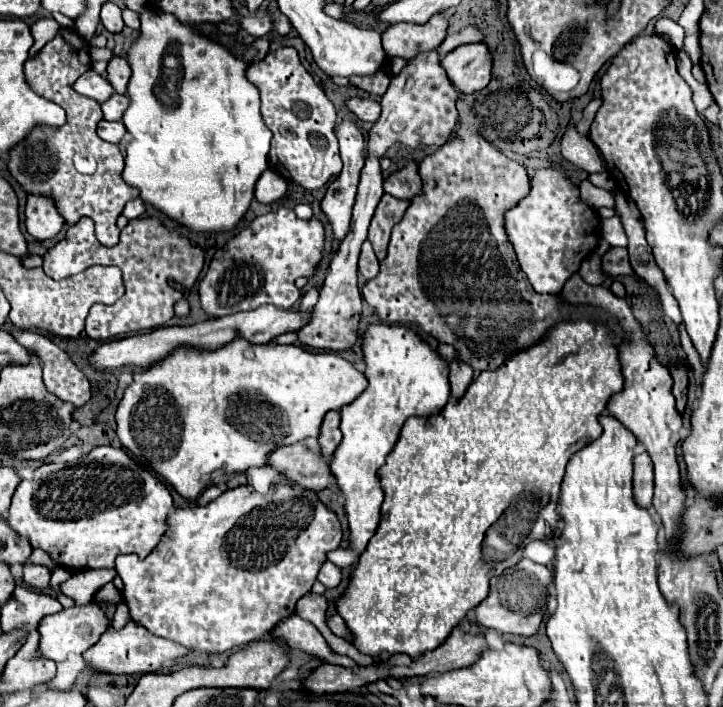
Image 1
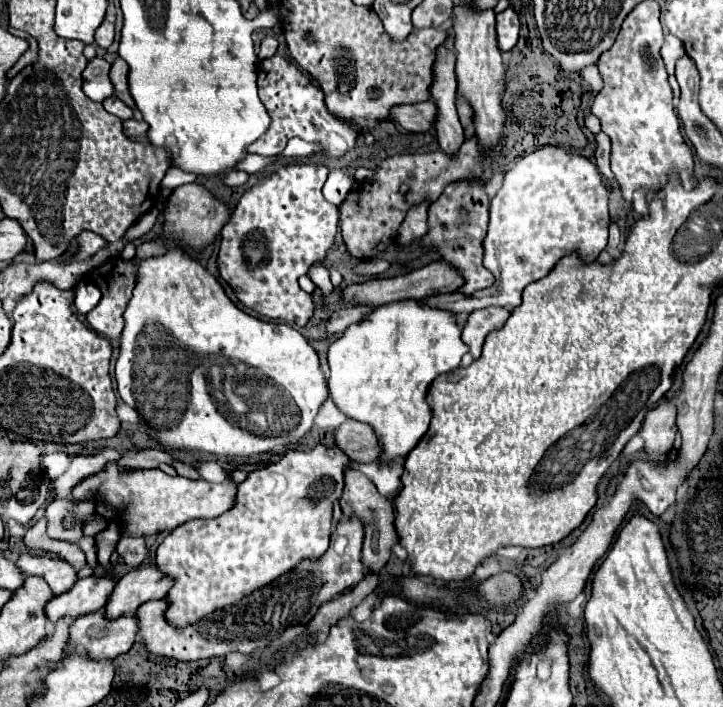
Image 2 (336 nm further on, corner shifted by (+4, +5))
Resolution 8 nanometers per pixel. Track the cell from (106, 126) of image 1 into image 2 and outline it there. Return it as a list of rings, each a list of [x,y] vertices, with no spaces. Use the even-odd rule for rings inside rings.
[[[128,119],[124,121],[124,133],[130,137],[138,137],[144,135],[148,131],[148,123],[146,121],[136,121],[136,119]]]

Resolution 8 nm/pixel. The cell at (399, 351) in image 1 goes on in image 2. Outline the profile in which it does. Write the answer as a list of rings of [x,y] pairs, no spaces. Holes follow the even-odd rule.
[[[406,299],[406,301],[392,301],[388,305],[374,307],[362,321],[350,325],[332,345],[328,351],[328,365],[330,365],[330,379],[328,389],[330,397],[338,405],[338,409],[356,421],[368,423],[374,427],[376,435],[380,437],[382,455],[380,461],[388,463],[398,457],[406,457],[414,445],[422,439],[428,431],[432,419],[432,407],[428,403],[428,389],[432,381],[448,371],[454,371],[462,355],[468,353],[468,347],[460,339],[462,327],[456,323],[452,311],[432,309],[420,301]]]

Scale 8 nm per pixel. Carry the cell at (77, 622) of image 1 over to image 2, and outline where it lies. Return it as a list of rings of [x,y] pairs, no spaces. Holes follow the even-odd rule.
[[[142,565],[118,581],[106,603],[106,615],[116,619],[124,613],[134,613],[142,603],[150,599],[162,599],[172,585],[174,577],[164,575],[156,565]]]

